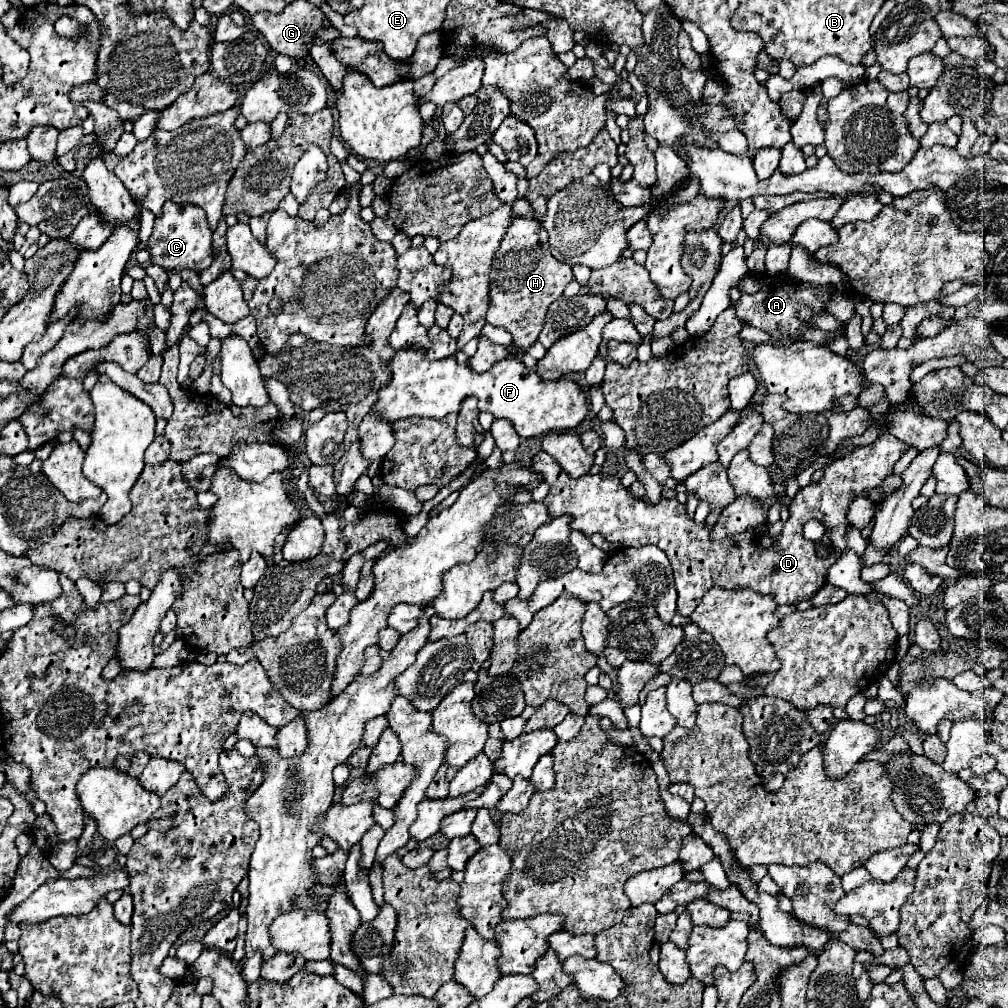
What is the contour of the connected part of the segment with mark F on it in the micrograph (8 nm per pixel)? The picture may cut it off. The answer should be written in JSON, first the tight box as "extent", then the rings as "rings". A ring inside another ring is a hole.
{"extent":[372,348,588,438],"rings":[[[400,348],[384,368],[390,372],[390,380],[378,390],[372,414],[386,422],[410,416],[442,418],[450,412],[458,412],[460,402],[466,396],[478,398],[480,412],[490,412],[494,418],[510,420],[516,434],[522,438],[576,428],[588,414],[586,398],[576,382],[542,382],[534,370],[514,358],[496,362],[488,372],[476,374],[466,364],[458,364],[454,356],[444,360],[426,360],[416,348]]]}

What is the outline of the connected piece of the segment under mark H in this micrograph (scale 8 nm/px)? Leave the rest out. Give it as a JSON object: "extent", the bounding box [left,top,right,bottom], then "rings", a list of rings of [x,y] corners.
{"extent":[486,218,574,352],"rings":[[[512,218],[512,224],[508,226],[508,232],[504,234],[504,240],[500,242],[500,248],[496,250],[496,256],[492,258],[492,272],[488,276],[490,282],[490,302],[488,302],[488,312],[486,312],[486,322],[492,326],[502,326],[506,328],[512,338],[514,338],[514,346],[520,348],[522,352],[526,352],[538,338],[538,332],[544,326],[544,318],[546,318],[546,310],[548,306],[562,296],[564,288],[574,280],[572,268],[568,264],[558,262],[556,258],[552,258],[550,248],[548,248],[548,234],[544,230],[542,224],[538,224],[532,218]]]}

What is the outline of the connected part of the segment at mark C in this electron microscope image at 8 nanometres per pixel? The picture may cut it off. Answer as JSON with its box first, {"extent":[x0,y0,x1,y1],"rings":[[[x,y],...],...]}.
{"extent":[146,204,214,270],"rings":[[[164,204],[164,212],[160,220],[154,220],[154,230],[146,242],[146,248],[150,252],[150,262],[164,266],[166,270],[204,270],[212,264],[214,252],[212,252],[212,230],[208,228],[208,220],[204,216],[202,208],[196,208],[194,204]]]}

